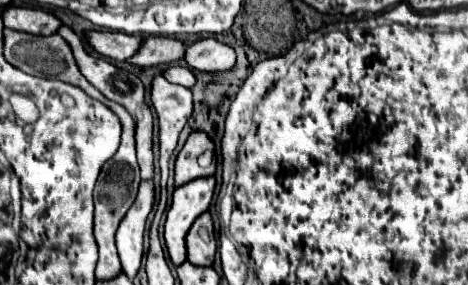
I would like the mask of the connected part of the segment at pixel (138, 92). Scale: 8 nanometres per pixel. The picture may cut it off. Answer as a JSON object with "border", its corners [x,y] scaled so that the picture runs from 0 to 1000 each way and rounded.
{"border":[[[132,91],[124,105],[128,126],[141,133],[141,147],[154,161],[154,182],[162,196],[162,225],[171,232],[175,260],[231,344],[231,351],[244,351],[244,358],[256,358],[269,386],[278,386],[282,414],[291,421],[291,526],[295,526],[295,575],[299,575],[299,618],[303,632],[316,632],[325,625],[329,611],[329,533],[325,533],[325,456],[329,456],[329,414],[325,414],[325,393],[321,379],[312,372],[312,351],[308,351],[308,295],[303,281],[274,253],[274,246],[261,246],[252,232],[244,232],[239,218],[231,218],[226,204],[218,204],[214,189],[201,189],[188,175],[179,133],[171,119],[162,119],[150,91]]]}

